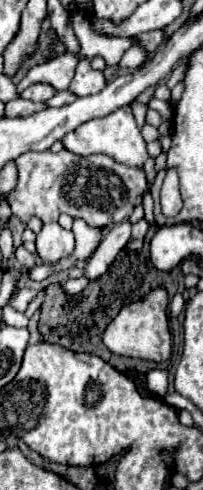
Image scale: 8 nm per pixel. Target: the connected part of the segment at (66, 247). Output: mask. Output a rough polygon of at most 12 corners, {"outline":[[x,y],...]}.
{"outline":[[57,222],[43,224],[37,254],[59,262],[75,250],[75,236]]}

